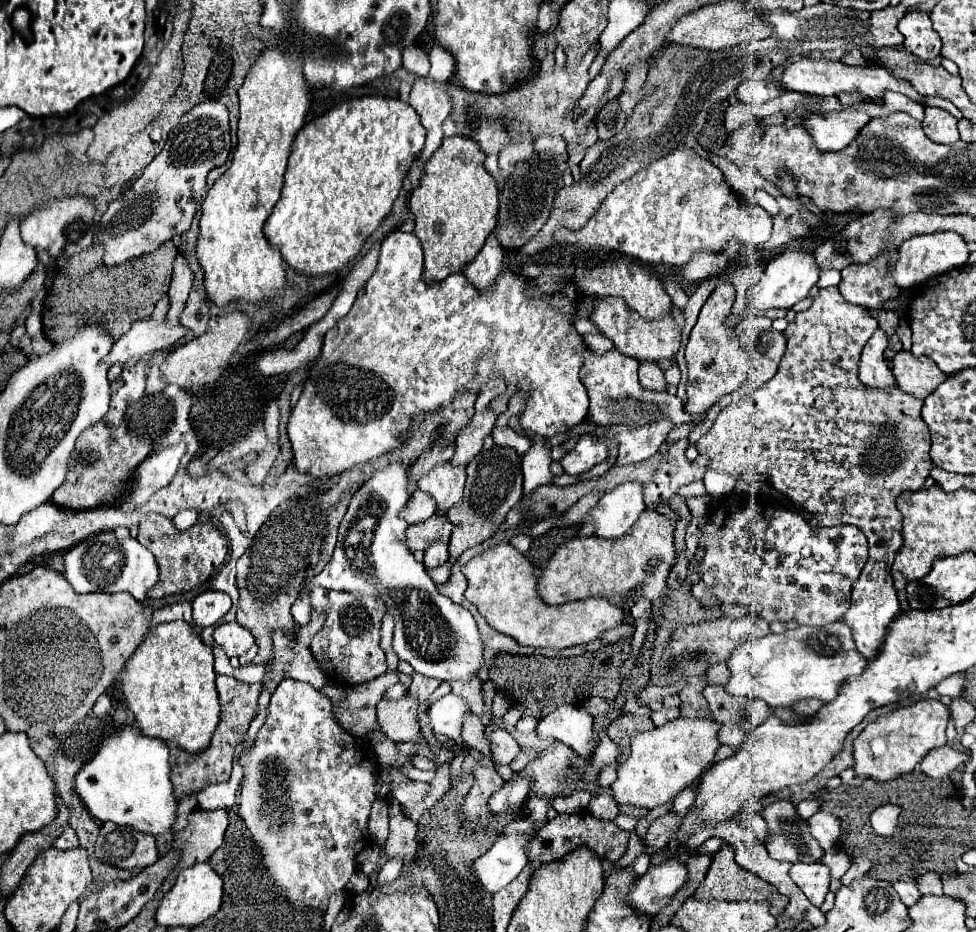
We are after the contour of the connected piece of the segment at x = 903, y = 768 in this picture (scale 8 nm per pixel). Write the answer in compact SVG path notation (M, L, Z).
M923 698L911 706L879 716L875 722L869 722L853 742L855 774L873 778L877 782L887 782L907 772L913 772L913 768L931 748L947 744L945 730L949 718L949 708L943 702L931 698Z

